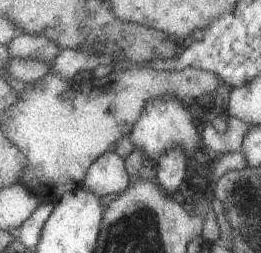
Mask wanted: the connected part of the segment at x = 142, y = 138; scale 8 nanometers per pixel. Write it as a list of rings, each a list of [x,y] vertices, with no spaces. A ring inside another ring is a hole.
[[[165,97],[149,99],[143,105],[139,119],[135,121],[132,131],[128,135],[133,147],[139,149],[143,153],[143,157],[147,157],[145,160],[147,166],[150,161],[157,161],[159,155],[163,155],[165,151],[169,151],[175,145],[183,151],[187,160],[199,149],[200,146],[197,145],[199,135],[191,121],[191,113],[185,106],[184,101]]]

